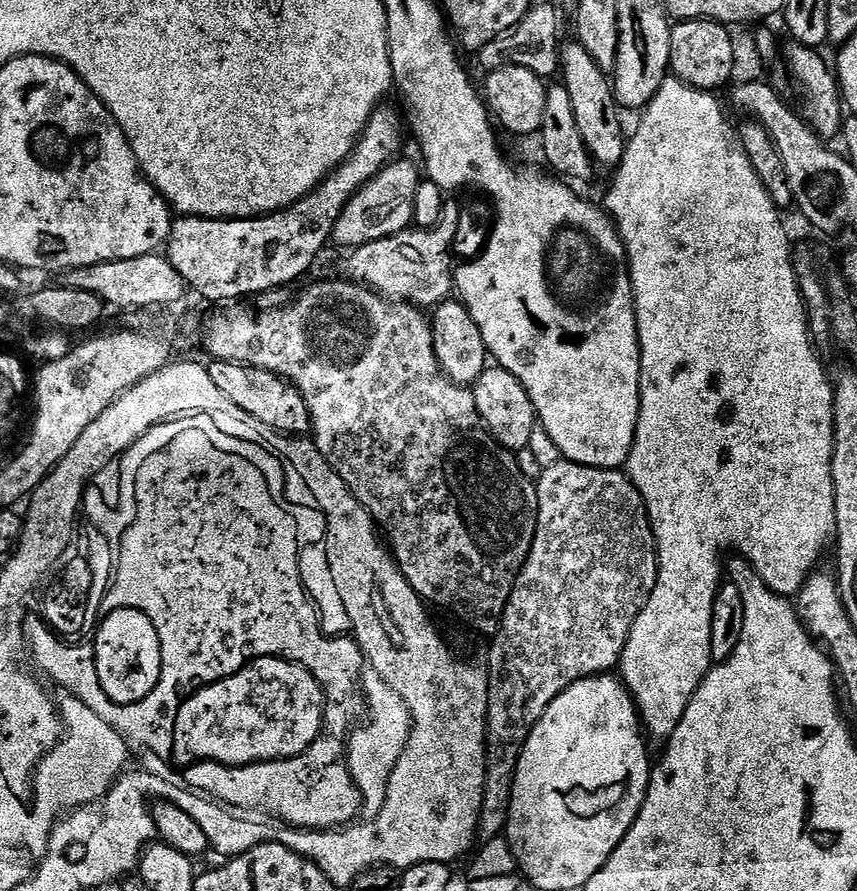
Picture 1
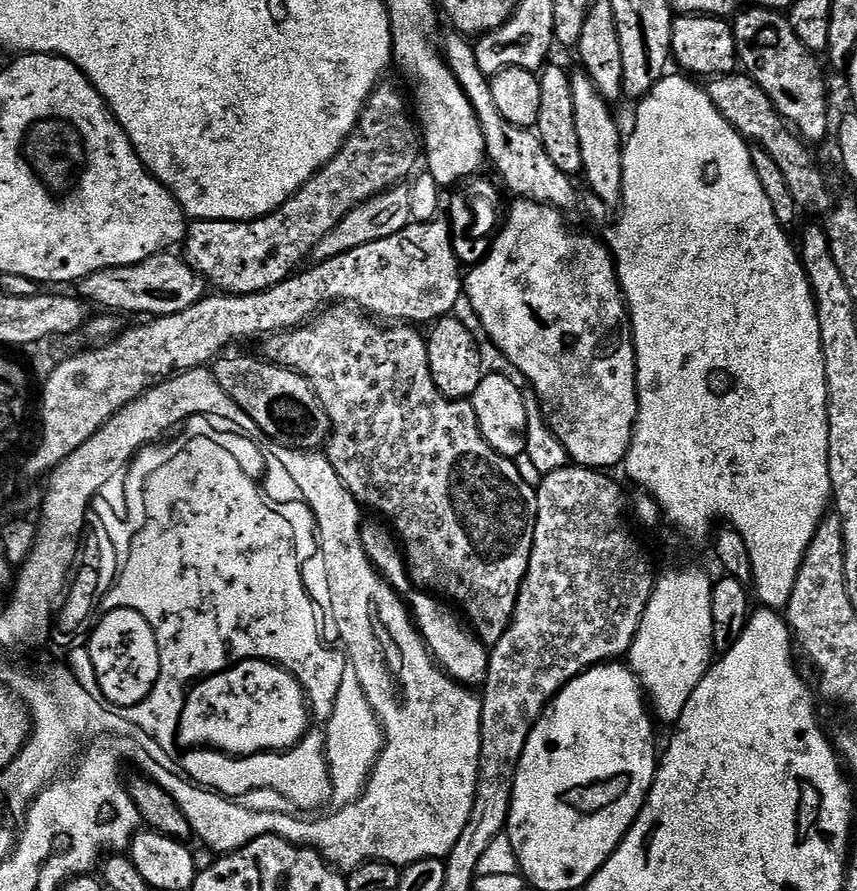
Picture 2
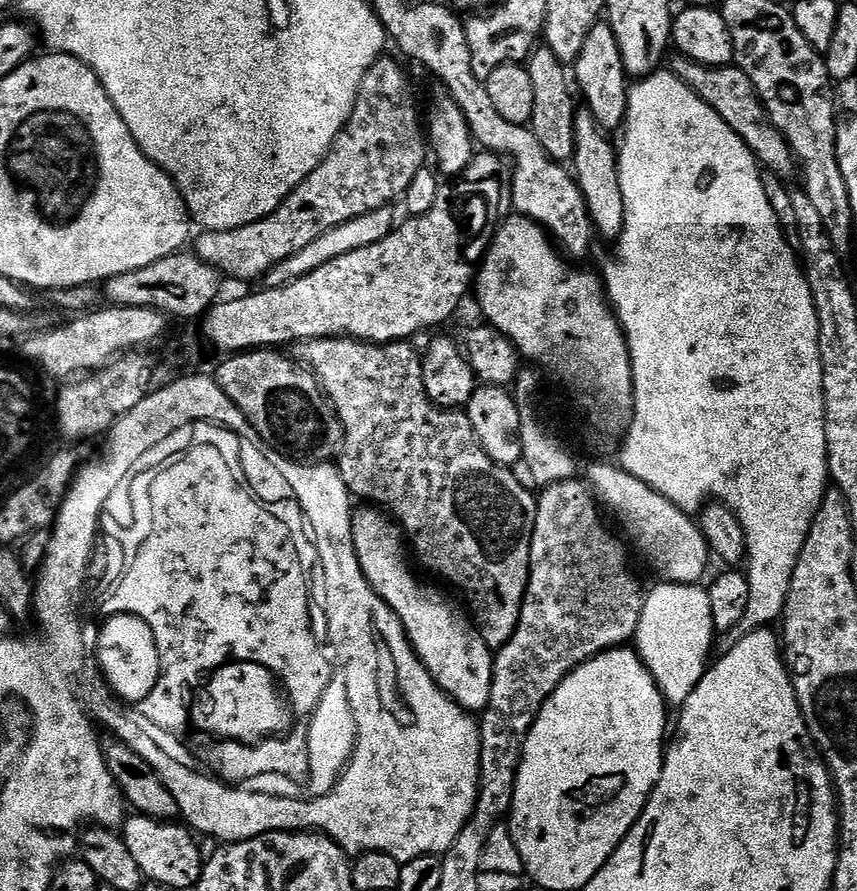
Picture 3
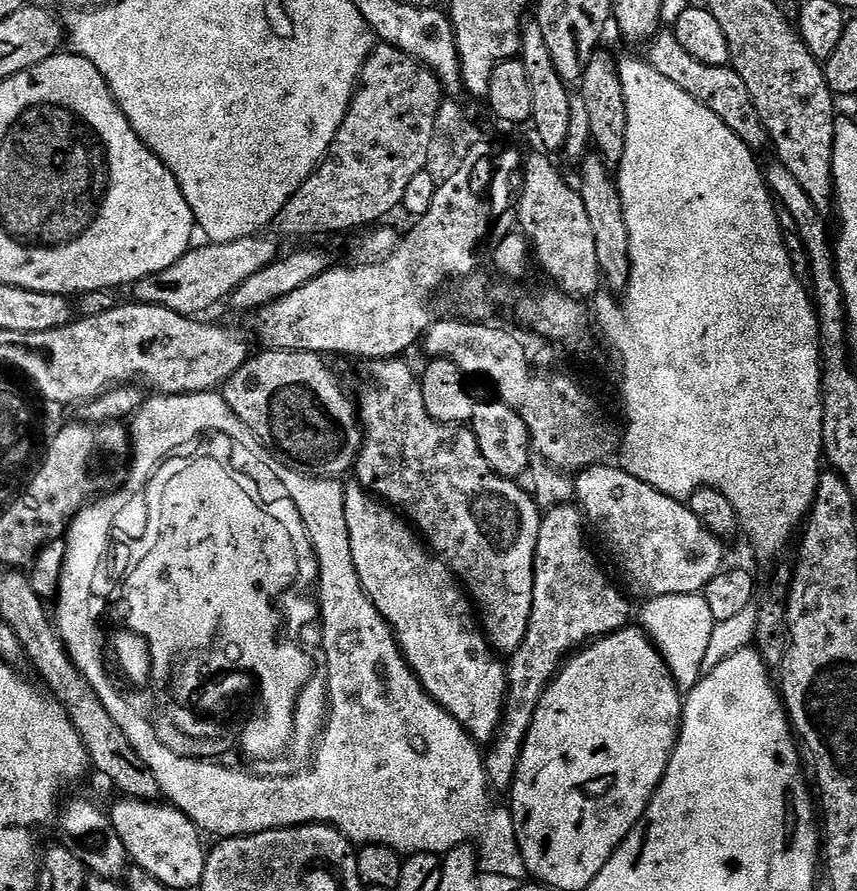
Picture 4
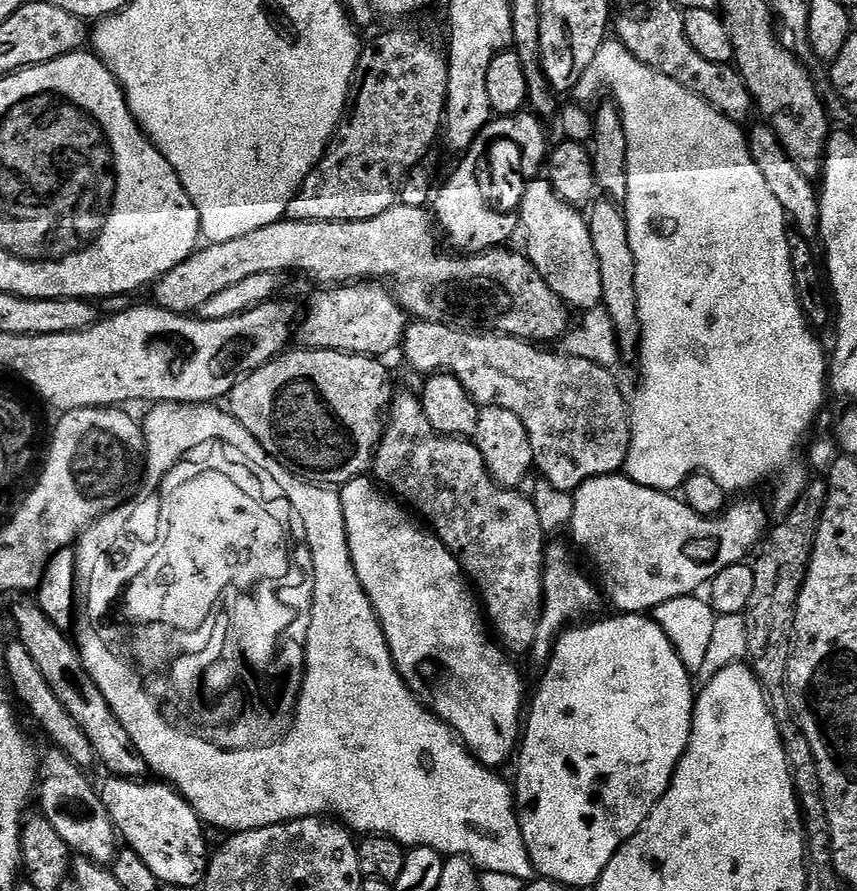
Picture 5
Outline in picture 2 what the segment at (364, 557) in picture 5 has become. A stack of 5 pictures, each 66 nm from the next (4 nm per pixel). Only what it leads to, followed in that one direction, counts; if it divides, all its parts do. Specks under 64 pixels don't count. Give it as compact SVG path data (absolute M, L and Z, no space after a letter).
M365 523L360 529L362 550L366 550L366 558L370 558L370 562L384 577L385 582L395 592L399 592L401 597L406 598L412 619L416 622L416 628L420 631L424 644L445 674L465 686L483 685L484 679L488 676L489 649L469 631L465 621L447 603L441 602L433 593L414 590L413 582L408 576L408 566L404 563L404 553L391 527L387 523L379 523Z

